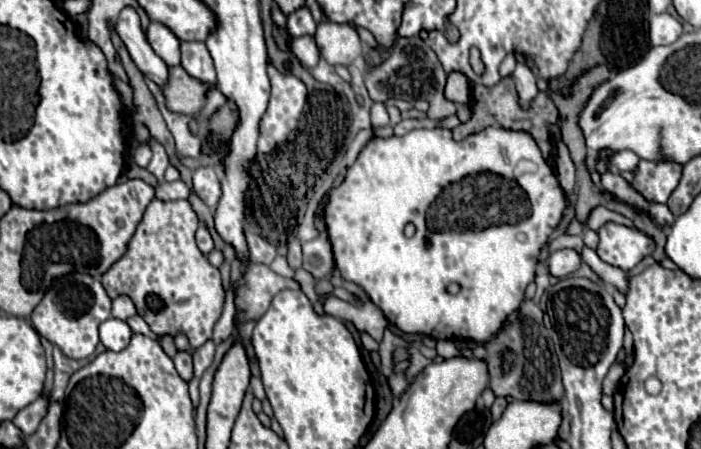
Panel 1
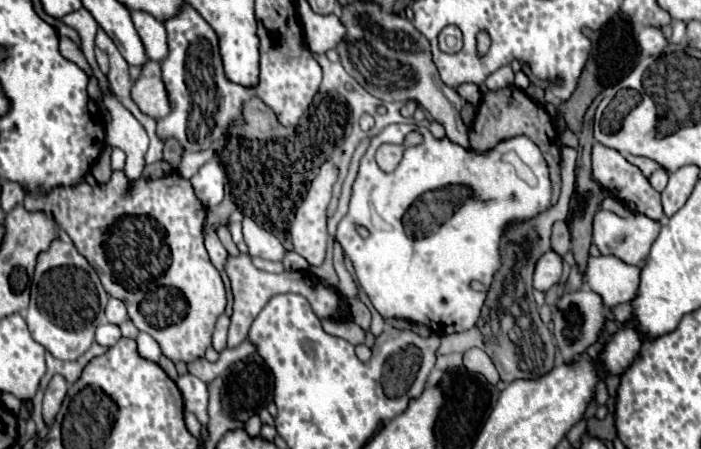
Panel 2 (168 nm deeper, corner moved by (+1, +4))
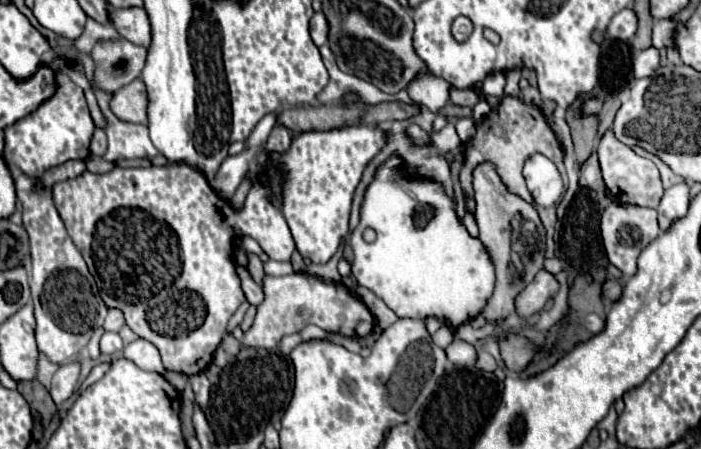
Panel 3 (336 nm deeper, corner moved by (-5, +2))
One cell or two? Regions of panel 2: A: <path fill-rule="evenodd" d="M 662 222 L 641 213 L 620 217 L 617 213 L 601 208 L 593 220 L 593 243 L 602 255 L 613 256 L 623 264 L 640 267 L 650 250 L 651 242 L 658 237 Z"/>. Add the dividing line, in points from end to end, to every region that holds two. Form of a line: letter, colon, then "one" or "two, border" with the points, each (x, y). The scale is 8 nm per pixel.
A: one

